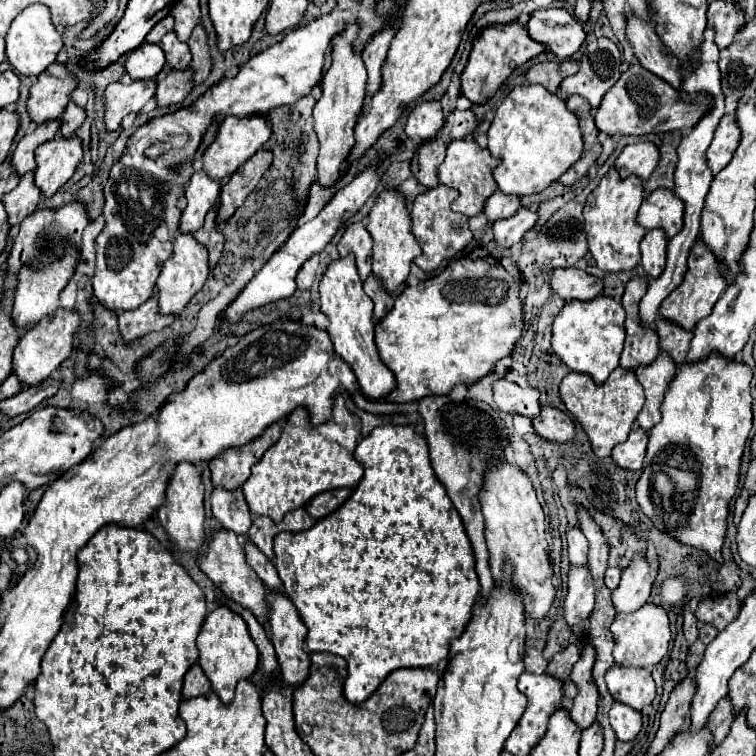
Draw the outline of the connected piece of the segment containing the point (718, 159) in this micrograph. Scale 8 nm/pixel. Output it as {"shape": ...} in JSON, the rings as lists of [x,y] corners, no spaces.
{"shape":[[[726,115],[722,117],[720,125],[716,127],[712,145],[706,151],[706,159],[708,159],[708,167],[712,169],[712,173],[720,173],[732,159],[736,147],[740,145],[740,127],[736,123],[734,117]]]}

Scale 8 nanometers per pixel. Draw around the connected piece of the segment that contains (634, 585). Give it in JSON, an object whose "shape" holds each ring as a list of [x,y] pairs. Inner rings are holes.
{"shape":[[[636,553],[630,565],[622,571],[622,581],[618,589],[612,591],[612,603],[618,613],[632,613],[640,609],[652,591],[658,569],[654,569],[646,555]]]}

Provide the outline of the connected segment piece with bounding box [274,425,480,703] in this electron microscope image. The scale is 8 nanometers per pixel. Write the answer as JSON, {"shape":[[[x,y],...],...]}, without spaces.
{"shape":[[[382,425],[376,427],[368,437],[364,437],[356,451],[354,457],[364,465],[366,475],[358,483],[358,487],[352,491],[352,495],[330,515],[318,519],[310,529],[302,533],[278,533],[274,537],[274,553],[276,553],[276,567],[280,569],[282,583],[284,583],[284,593],[292,599],[296,605],[304,625],[308,627],[308,637],[306,637],[306,647],[310,653],[320,653],[328,651],[334,655],[340,655],[348,663],[348,679],[344,685],[344,697],[350,703],[364,703],[378,687],[380,683],[396,669],[400,667],[434,667],[440,663],[444,657],[448,657],[450,651],[450,641],[458,639],[464,629],[468,627],[472,619],[472,609],[474,603],[480,595],[480,583],[478,575],[474,569],[474,551],[470,545],[470,539],[464,531],[462,519],[458,511],[454,509],[444,485],[436,479],[436,473],[430,465],[430,453],[428,453],[428,443],[422,435],[416,433],[414,425]]]}

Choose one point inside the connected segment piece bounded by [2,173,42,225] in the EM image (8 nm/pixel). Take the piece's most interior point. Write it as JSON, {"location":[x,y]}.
{"location":[20,202]}

